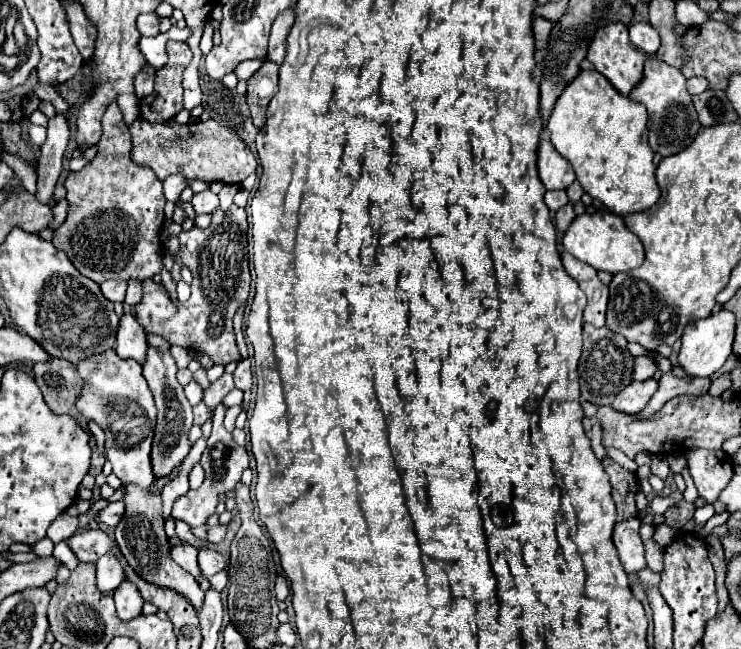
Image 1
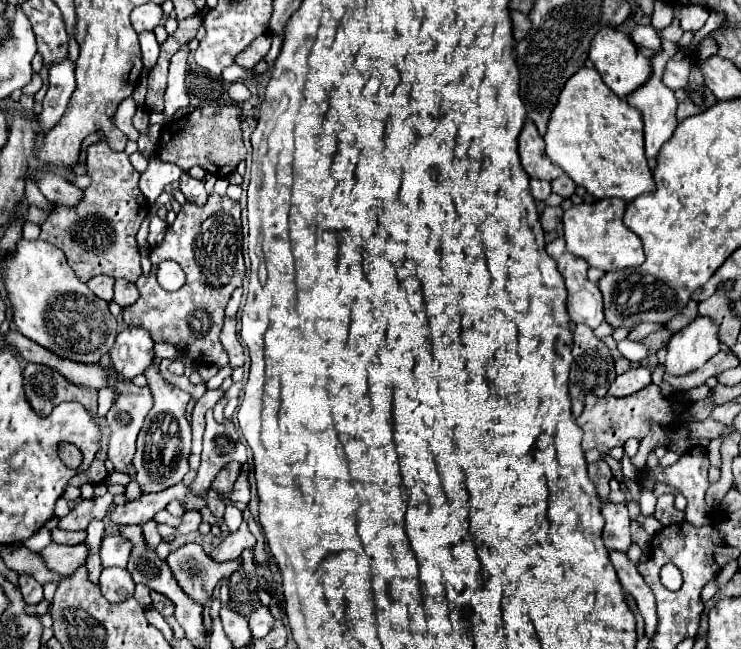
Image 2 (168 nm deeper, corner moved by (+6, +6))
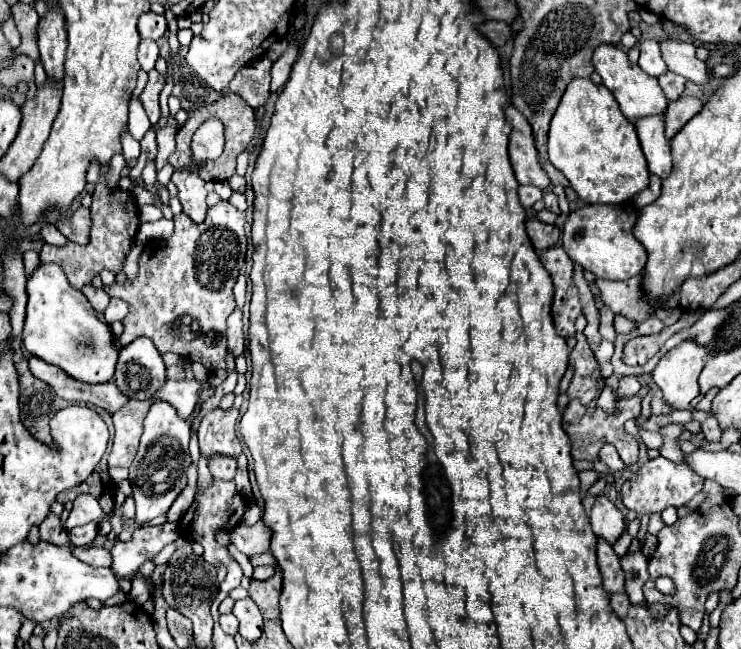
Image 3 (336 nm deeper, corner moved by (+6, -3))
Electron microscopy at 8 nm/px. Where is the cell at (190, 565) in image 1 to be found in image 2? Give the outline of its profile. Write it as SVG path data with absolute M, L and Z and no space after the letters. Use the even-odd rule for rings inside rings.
M186 543L168 555L168 567L180 589L206 607L220 579L234 573L232 563L214 563L198 543Z

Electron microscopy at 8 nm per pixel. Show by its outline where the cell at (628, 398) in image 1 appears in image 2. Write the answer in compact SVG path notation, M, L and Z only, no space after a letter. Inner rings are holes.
M636 367L636 369L628 369L626 373L618 375L616 381L610 385L608 393L614 397L624 397L624 395L632 395L632 393L644 389L646 385L650 385L650 369Z

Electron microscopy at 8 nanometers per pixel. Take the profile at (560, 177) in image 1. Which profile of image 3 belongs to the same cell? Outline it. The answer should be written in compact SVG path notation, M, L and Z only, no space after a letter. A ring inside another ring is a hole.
M514 106L506 108L506 118L512 124L508 150L510 150L510 162L518 182L532 184L540 190L548 188L552 182L538 162L538 152L536 152L536 144L534 144L534 136L528 120Z

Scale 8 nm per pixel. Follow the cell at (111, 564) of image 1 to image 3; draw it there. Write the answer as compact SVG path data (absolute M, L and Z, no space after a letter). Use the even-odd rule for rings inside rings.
M160 524L160 526L142 526L134 532L130 542L116 540L110 548L112 566L110 570L118 578L132 578L138 568L152 556L156 556L166 544L182 536L180 524Z

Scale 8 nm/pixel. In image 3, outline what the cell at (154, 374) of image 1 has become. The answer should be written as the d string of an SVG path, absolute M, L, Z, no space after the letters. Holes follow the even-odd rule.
M156 402L146 420L144 420L144 434L140 438L138 454L130 466L130 484L132 484L132 498L136 500L136 522L150 522L168 512L176 496L186 486L186 472L192 464L188 456L188 442L190 442L190 424L176 416L176 410L168 402Z

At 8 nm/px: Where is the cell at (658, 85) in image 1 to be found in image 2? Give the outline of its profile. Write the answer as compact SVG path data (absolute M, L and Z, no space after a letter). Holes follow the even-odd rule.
M663 39L662 41L662 53L656 55L652 59L652 77L648 79L646 85L642 85L640 89L636 89L636 93L628 95L626 101L636 107L640 113L642 113L642 121L644 121L644 143L646 143L646 157L656 157L660 147L672 137L678 121L676 121L676 107L678 107L678 101L674 97L674 91L668 89L664 83L662 83L662 71L664 71L664 65L666 61L670 59L677 51L678 46Z

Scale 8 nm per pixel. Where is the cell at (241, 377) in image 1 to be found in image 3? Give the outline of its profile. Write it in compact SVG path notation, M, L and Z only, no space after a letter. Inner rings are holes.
M236 308L230 316L228 316L228 350L234 358L244 354L244 332L242 332L242 310Z

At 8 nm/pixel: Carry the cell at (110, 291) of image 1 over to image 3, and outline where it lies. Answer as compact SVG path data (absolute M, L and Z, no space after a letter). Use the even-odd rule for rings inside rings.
M84 286L82 288L82 294L90 300L90 304L98 310L98 312L104 312L108 302L110 302L110 296L102 290L102 288L94 288L94 286Z

